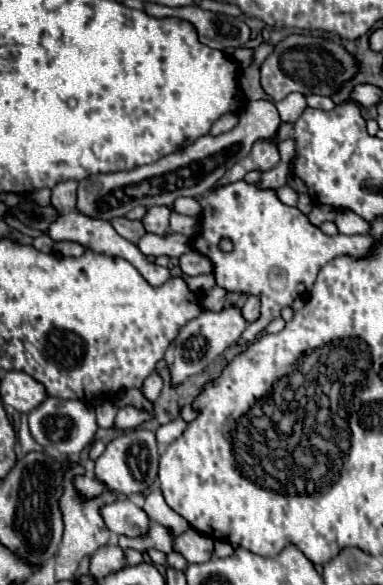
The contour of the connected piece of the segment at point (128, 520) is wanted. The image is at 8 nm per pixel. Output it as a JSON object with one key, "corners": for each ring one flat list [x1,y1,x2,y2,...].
{"corners":[[130,498,106,504,102,508,102,516,112,532,124,536,144,536,152,524,142,506]]}

